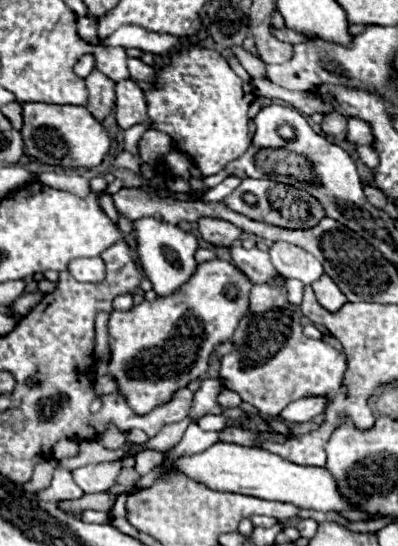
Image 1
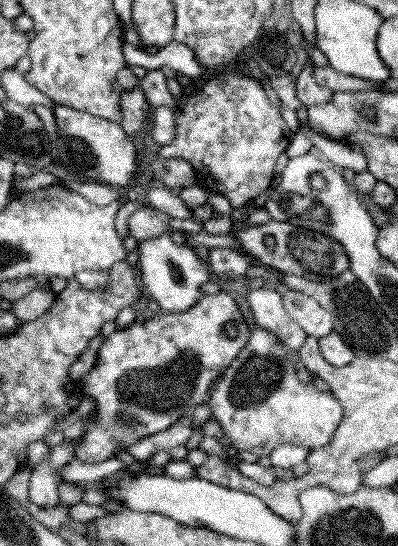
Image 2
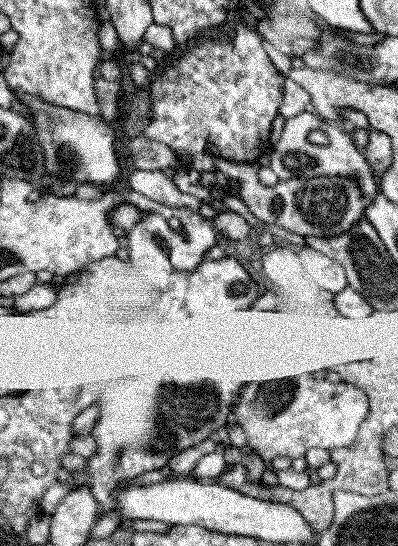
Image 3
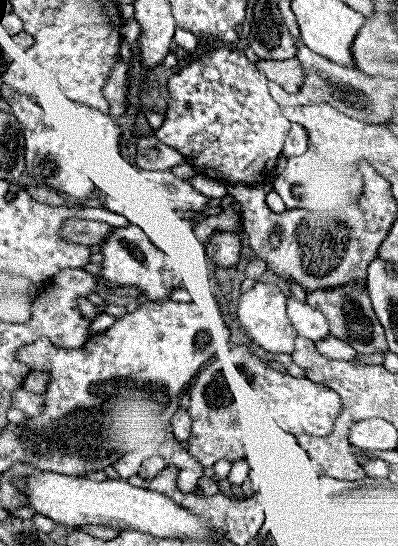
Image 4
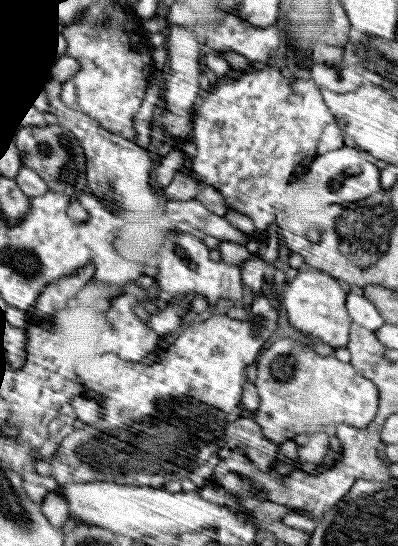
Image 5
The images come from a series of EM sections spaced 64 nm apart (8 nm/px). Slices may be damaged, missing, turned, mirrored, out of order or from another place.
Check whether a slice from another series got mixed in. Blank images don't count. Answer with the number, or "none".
none

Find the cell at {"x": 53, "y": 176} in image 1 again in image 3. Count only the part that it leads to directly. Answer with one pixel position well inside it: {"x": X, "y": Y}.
{"x": 86, "y": 191}

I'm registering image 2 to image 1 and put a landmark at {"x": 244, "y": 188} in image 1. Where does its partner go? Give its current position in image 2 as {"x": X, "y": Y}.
{"x": 266, "y": 228}

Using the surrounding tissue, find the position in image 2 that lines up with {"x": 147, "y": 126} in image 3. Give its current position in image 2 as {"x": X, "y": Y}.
{"x": 160, "y": 140}

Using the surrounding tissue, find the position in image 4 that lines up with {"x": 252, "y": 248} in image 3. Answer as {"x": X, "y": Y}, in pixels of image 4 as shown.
{"x": 240, "y": 280}

